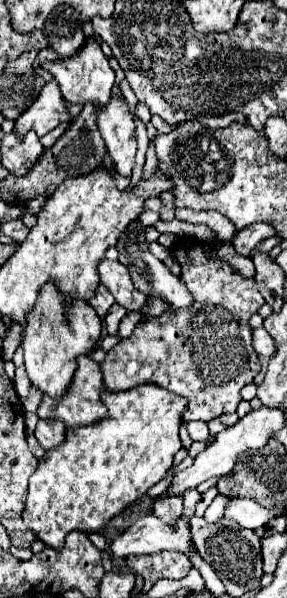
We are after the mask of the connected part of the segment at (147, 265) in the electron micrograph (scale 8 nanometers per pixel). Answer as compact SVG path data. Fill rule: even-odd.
M134 219L134 221L132 221L132 229L128 229L128 231L120 237L120 241L116 243L116 249L118 249L118 253L120 253L118 261L128 267L136 289L140 289L144 295L160 297L160 299L164 299L166 303L170 303L170 305L174 305L174 307L190 305L190 303L192 303L192 297L190 297L190 293L184 289L184 283L182 283L178 277L174 277L160 259L154 257L154 253L148 249L148 245L150 245L150 243L146 241L146 227L140 223L140 219Z

